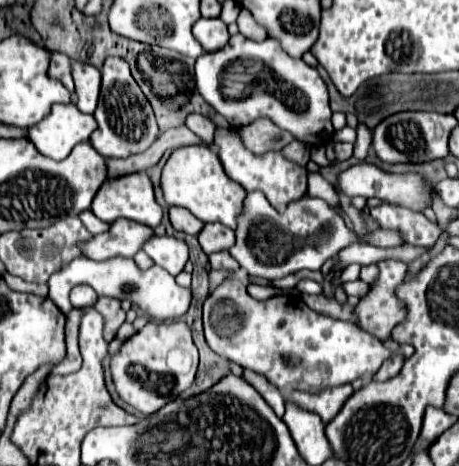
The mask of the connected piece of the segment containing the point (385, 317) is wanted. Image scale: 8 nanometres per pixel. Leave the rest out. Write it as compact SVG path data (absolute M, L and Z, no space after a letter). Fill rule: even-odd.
M382 260L378 262L378 268L378 282L370 288L368 296L360 300L354 312L366 332L378 340L386 340L390 338L392 328L404 320L404 306L396 298L394 290L404 280L406 264L398 260Z

